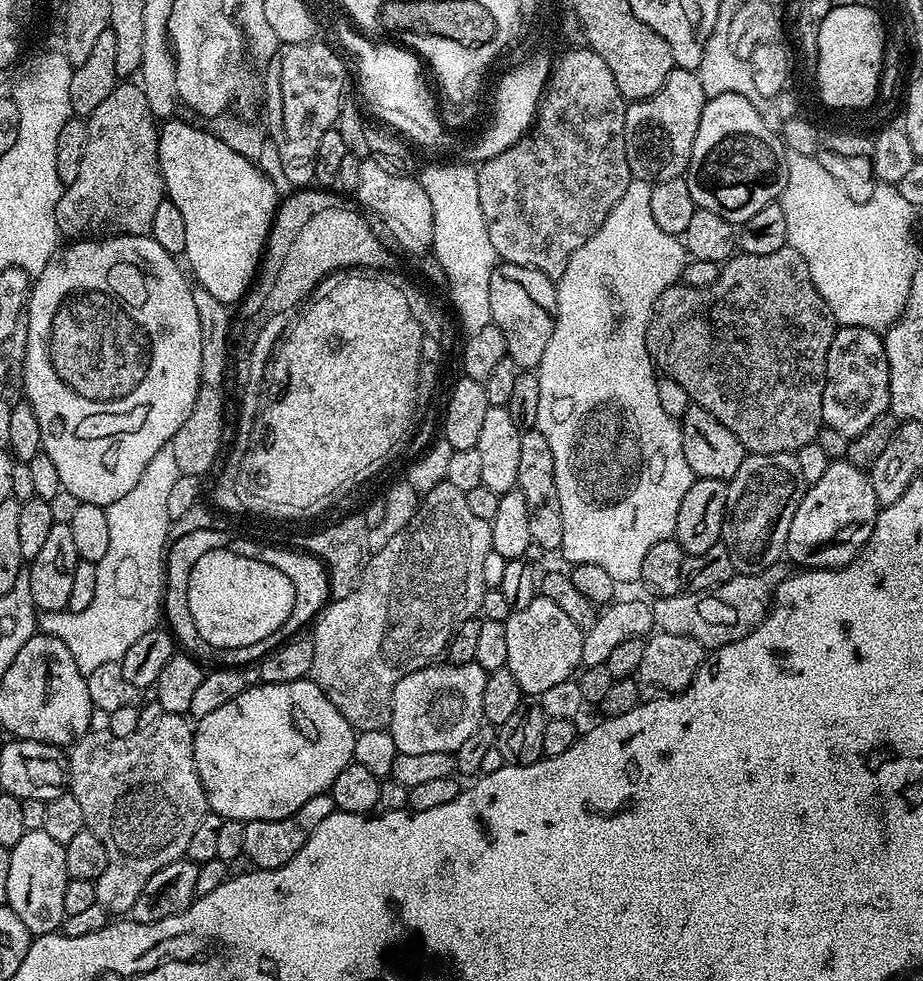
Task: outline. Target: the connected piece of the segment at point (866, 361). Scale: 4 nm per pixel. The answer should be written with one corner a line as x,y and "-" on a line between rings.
837,327
830,354
826,354
826,378
822,390
824,427
849,438
861,436
875,420
889,411
890,366
883,335
877,329

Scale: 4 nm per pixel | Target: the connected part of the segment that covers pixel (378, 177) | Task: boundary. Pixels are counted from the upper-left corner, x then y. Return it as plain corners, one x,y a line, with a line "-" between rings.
361,159
354,196
355,199
360,199
359,207
365,213
373,217
376,215
384,223
385,230
396,239
397,249
405,248
408,252
420,252
419,254
427,253
431,249
434,238
434,210
430,208
429,195
426,190
422,190
415,175
390,174
382,170
376,160

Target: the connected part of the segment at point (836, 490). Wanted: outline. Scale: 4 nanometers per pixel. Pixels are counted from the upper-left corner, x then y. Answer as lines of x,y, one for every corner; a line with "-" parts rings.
847,458
831,461
826,474
822,474
818,482
807,485
798,510
794,510
794,522
790,522
790,534
786,538
787,559
793,565
800,564
796,566
804,570
844,567
860,554
860,549
870,538
876,525
877,511
878,505
871,475
865,469
854,466

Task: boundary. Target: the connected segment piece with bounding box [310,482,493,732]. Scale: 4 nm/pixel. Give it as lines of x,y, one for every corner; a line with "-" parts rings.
447,482
434,486
429,492
423,493
420,507
417,508
414,518
410,518
408,525
398,534
394,534
394,538
390,538
390,542
379,545
369,555
368,564
362,571
360,585
353,589
346,598
332,600
314,621
314,627
311,629
313,632
310,632
310,639
314,646
314,666
310,678
324,691
326,698
330,698
330,702
334,702
334,706
338,706
342,718
346,718
346,722
350,722
353,728
361,732
379,728
387,729
392,713
394,686
398,686
398,682
402,682
402,678
406,678
406,674
417,672
427,668
430,664
437,663
447,653
450,638
459,630
462,622
473,619
480,611
482,598
486,591
482,582
482,565
486,554
493,552
492,525
482,518
474,518
464,494
465,492
458,490
458,486
450,486

